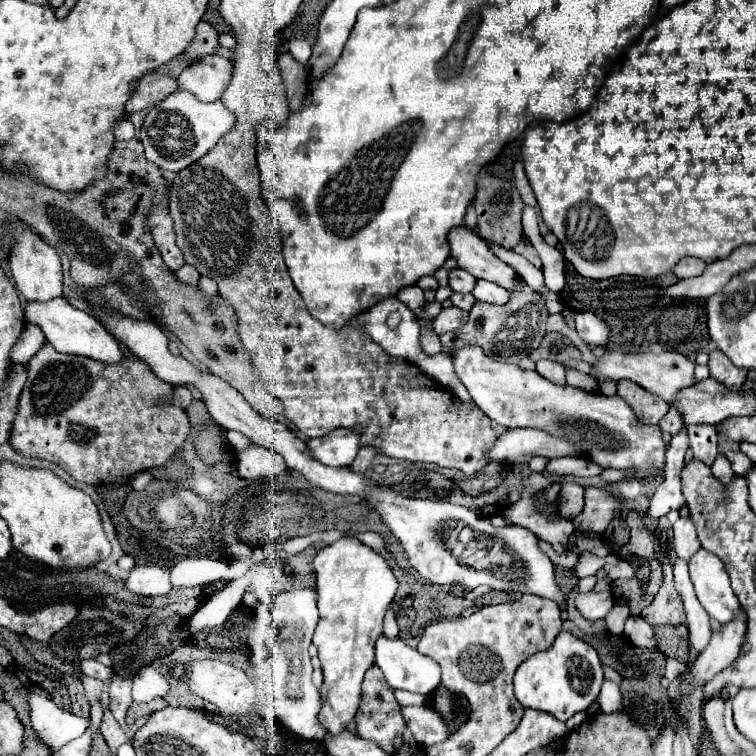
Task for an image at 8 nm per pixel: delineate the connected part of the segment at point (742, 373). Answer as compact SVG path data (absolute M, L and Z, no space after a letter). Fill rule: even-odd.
M720 350L710 352L708 368L710 368L710 378L718 380L720 384L724 384L730 390L740 390L746 380L746 374L748 374L748 370L734 366L728 360L728 356L724 356L724 352L720 352Z

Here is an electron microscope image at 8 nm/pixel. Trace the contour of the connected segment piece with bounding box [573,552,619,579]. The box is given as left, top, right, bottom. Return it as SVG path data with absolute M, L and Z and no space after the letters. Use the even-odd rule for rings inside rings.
M583 552L580 554L578 563L573 571L578 579L582 579L584 577L594 575L600 568L603 568L606 565L615 566L618 562L619 559L612 556L612 554L609 554L605 558L599 558L592 553Z

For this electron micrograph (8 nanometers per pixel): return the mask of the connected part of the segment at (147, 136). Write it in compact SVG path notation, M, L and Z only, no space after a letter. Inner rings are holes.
M176 90L166 100L150 108L140 128L140 142L144 146L144 156L148 162L158 166L162 172L178 174L180 170L196 164L204 158L216 142L232 130L236 116L218 102L200 102L190 92Z

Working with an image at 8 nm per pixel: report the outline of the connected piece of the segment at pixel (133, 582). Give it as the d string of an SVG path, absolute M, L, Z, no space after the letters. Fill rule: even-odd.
M156 564L134 566L126 580L126 588L134 594L146 597L166 596L172 590L170 572Z

